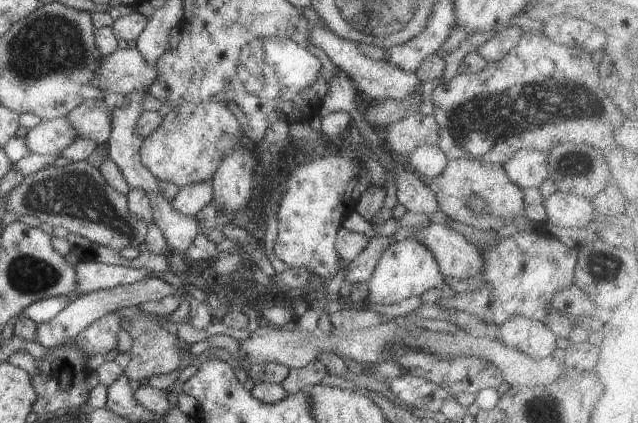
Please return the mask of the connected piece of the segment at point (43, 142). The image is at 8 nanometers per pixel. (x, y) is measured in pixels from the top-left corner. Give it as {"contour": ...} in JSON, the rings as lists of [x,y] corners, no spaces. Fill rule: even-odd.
{"contour":[[[65,117],[41,120],[26,135],[31,153],[59,155],[77,139],[77,131]]]}

